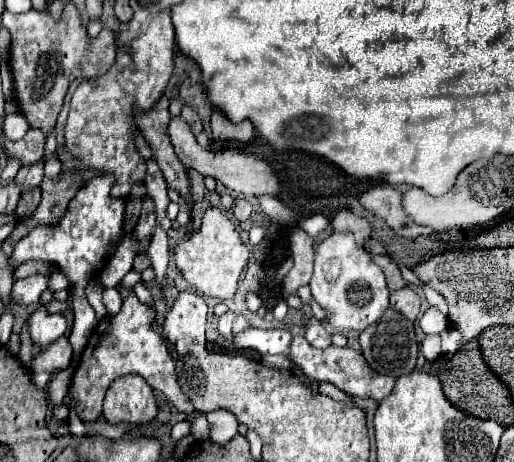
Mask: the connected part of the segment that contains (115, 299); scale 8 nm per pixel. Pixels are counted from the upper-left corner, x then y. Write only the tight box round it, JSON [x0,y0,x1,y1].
[104,288,122,316]

